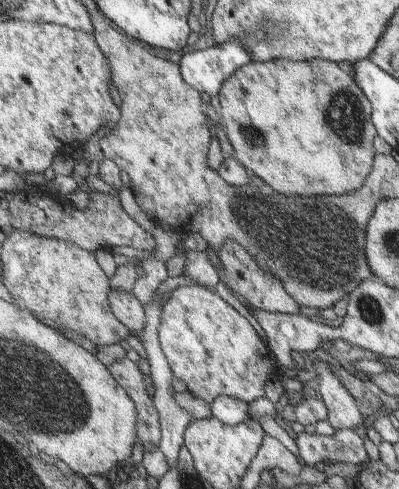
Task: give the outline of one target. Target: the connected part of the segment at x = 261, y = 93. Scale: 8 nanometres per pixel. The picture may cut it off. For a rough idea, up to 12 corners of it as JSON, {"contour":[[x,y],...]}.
{"contour":[[337,63],[219,87],[234,159],[287,197],[363,186],[377,136]]}

